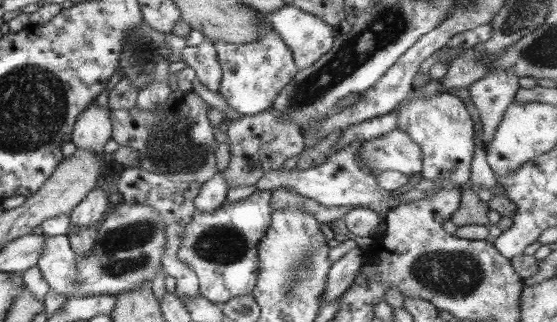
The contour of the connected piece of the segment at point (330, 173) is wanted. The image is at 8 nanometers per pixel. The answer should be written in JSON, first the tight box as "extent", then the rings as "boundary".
{"extent":[256,137,404,220],"boundary":[[[358,137],[352,143],[348,143],[346,147],[342,147],[340,151],[330,153],[330,156],[322,164],[306,167],[306,169],[270,169],[256,182],[256,188],[267,191],[288,188],[290,192],[294,190],[296,194],[302,194],[302,196],[311,198],[324,206],[364,207],[380,214],[384,220],[390,210],[394,210],[404,201],[400,202],[401,194],[394,196],[392,191],[384,190],[378,184],[376,177],[358,162],[356,150],[363,141]]]}

